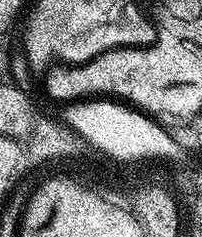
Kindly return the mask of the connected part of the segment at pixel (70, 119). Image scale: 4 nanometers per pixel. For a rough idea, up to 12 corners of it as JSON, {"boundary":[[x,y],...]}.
{"boundary":[[69,102],[67,127],[99,154],[184,151],[159,120],[123,102]]}

